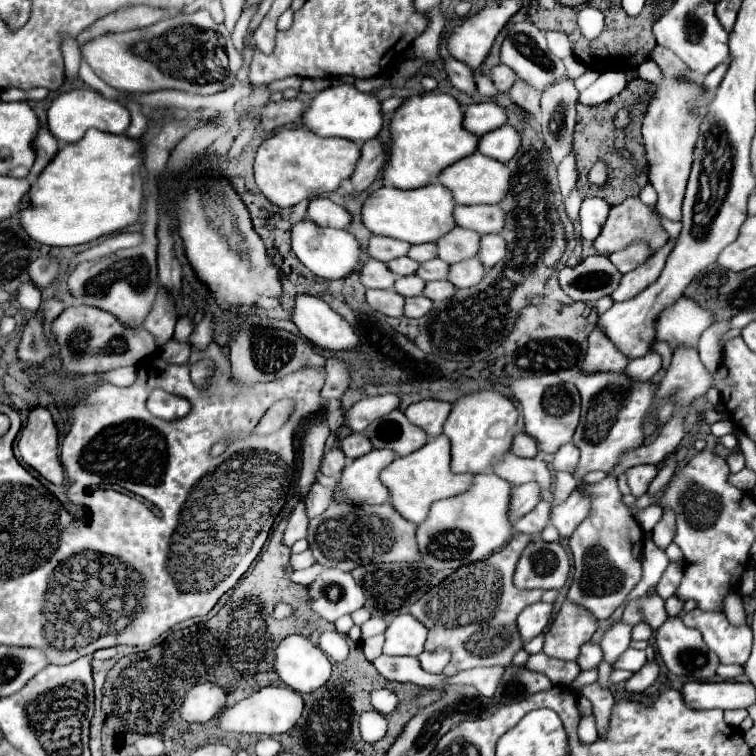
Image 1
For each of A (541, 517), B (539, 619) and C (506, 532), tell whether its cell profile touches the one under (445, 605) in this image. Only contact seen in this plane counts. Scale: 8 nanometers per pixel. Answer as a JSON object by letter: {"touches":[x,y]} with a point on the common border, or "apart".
{"A":{"touches":[527,533]},"B":{"touches":[518,615]},"C":{"touches":[488,555]}}

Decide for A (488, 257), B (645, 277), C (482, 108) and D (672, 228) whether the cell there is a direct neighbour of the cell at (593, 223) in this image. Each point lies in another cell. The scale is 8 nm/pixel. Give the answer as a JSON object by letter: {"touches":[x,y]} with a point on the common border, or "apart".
{"A":"apart","B":"apart","C":"apart","D":"apart"}

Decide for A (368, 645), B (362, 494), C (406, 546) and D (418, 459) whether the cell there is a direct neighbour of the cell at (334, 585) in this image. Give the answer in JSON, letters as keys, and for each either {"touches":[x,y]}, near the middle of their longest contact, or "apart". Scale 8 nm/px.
{"A":"apart","B":"apart","C":{"touches":[338,569]},"D":"apart"}

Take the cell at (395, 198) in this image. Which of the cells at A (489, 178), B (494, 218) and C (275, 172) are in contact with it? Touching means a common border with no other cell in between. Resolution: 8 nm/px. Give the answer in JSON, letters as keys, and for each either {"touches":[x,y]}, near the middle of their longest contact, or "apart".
{"A":{"touches":[448,188]},"B":{"touches":[454,217]},"C":"apart"}

